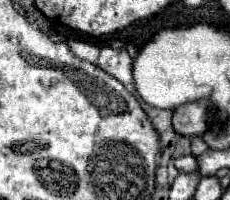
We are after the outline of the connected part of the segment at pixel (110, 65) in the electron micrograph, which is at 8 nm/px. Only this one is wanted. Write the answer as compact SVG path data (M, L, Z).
M102 48L100 58L96 62L102 70L106 70L108 74L112 74L114 78L118 78L124 86L132 88L134 78L132 78L132 58L126 50L114 50L114 48Z

